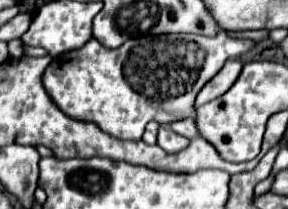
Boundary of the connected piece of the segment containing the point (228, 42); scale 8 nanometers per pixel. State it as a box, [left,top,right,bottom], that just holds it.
[44,31,254,141]

